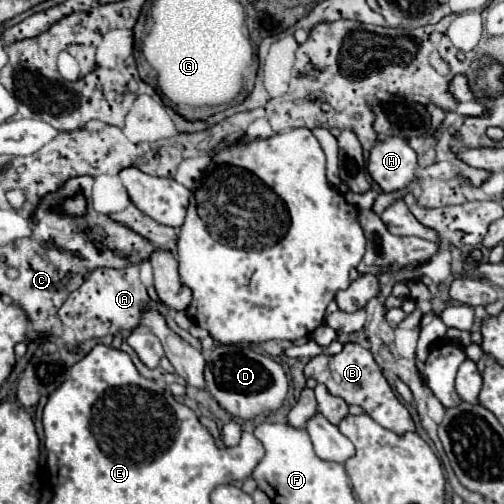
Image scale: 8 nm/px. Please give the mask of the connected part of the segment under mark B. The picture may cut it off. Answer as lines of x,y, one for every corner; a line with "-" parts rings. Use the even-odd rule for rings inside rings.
347,343
339,355
321,353
313,357
305,365
305,377
315,379
317,383
323,383
331,395
341,397
347,405
363,407
373,421
377,421
385,429
391,429
397,435
415,431
415,421
411,419
409,411
401,405
401,401
395,397
391,385
387,383
379,365
375,363
371,351
361,347
359,343

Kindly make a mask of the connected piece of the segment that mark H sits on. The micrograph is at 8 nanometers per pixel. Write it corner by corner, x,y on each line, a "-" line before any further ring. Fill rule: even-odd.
401,137
377,141
367,163
369,175
385,193
411,187
417,181
417,167
417,153

